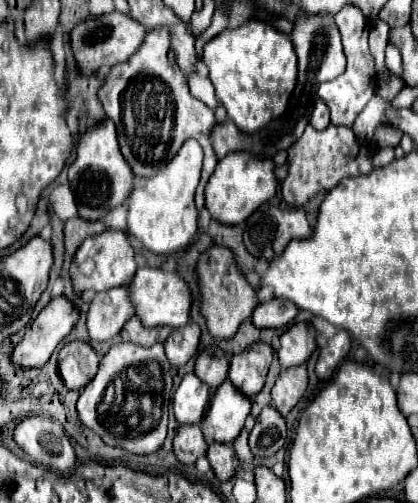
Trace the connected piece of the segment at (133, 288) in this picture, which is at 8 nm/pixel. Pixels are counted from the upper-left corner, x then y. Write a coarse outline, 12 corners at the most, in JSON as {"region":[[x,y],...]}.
{"region":[[137,269],[129,299],[143,327],[189,323],[191,295],[175,271]]}

